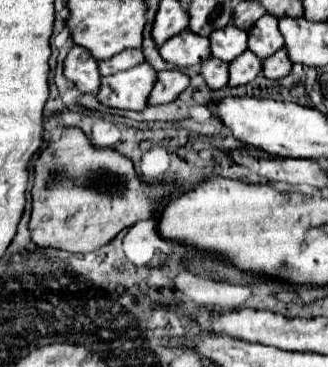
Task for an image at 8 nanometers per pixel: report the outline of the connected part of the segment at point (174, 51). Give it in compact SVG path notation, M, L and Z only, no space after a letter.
M183 30L177 36L169 38L161 48L159 48L163 60L177 68L187 68L187 66L199 66L203 64L209 56L209 38L203 38L191 30Z

